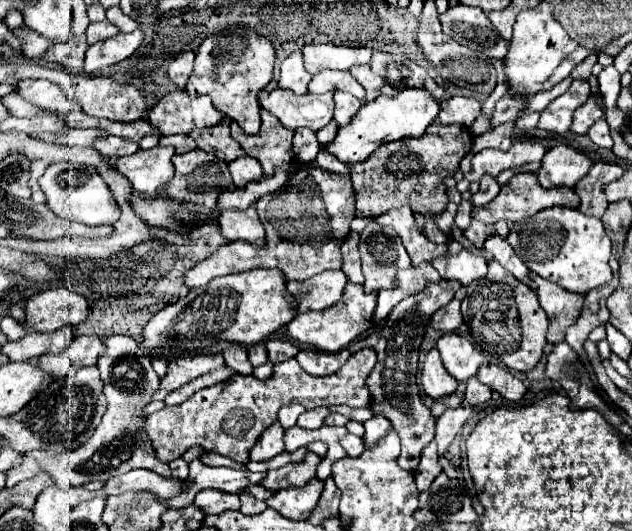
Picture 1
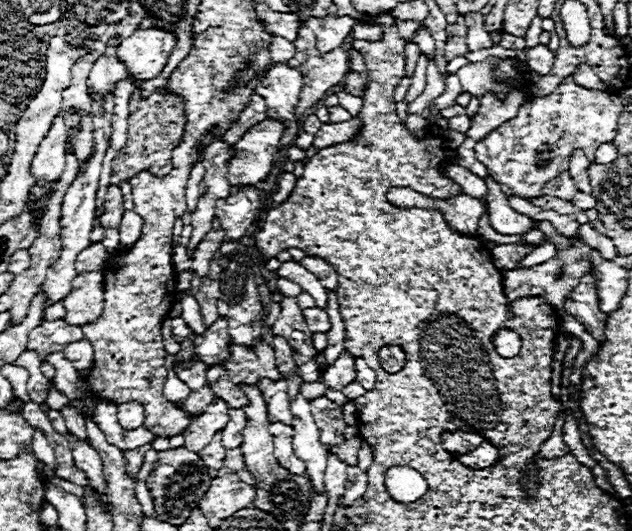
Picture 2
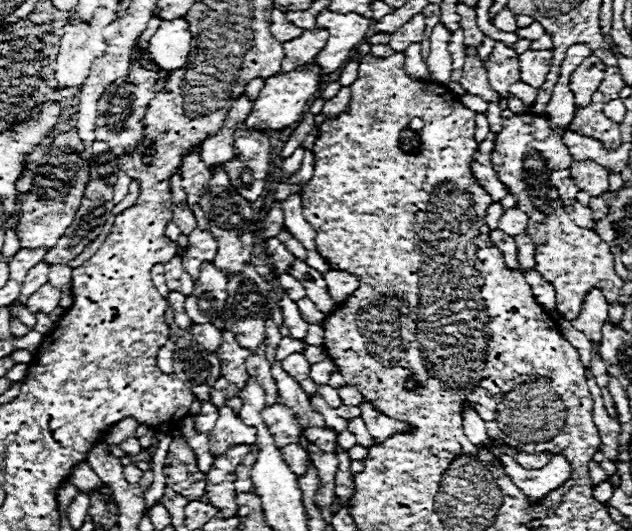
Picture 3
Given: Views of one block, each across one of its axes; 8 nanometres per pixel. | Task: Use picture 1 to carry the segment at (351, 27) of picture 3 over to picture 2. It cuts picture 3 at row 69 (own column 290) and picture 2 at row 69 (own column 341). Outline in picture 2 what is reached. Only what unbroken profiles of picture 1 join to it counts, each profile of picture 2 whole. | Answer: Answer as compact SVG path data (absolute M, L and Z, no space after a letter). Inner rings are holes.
M308 26L300 28L298 38L294 40L294 46L296 46L296 56L290 60L290 64L300 68L300 72L304 72L304 88L300 92L300 104L296 106L296 118L302 118L306 108L316 106L332 86L336 86L344 80L344 76L350 70L350 58L348 58L348 52L342 46L328 52L328 54L316 54L314 32Z

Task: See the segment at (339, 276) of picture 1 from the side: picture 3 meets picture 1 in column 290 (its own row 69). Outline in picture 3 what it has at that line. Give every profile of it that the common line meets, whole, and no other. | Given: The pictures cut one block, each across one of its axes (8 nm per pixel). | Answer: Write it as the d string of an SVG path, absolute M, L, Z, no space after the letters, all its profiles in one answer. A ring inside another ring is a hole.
M312 28L312 30L304 30L302 36L284 42L282 48L284 48L286 56L284 56L284 64L282 64L280 72L290 72L298 66L312 64L316 54L324 48L326 38L328 38L328 32Z

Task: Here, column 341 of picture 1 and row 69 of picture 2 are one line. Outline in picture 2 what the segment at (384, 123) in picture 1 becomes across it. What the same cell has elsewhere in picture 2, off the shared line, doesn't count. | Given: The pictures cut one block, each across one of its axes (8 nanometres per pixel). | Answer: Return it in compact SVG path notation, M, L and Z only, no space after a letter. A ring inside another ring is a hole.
M140 28L132 36L124 38L118 46L118 56L124 62L130 76L148 80L164 68L178 36L160 28Z

